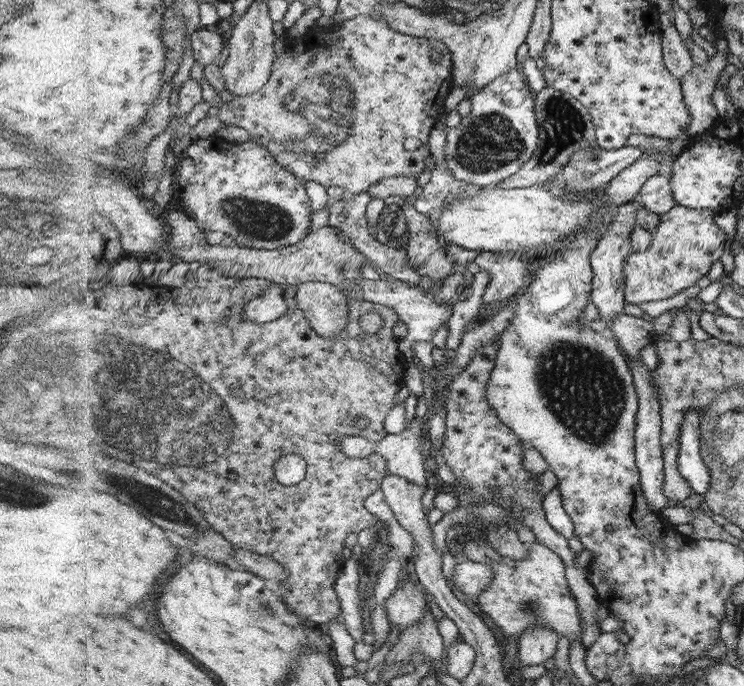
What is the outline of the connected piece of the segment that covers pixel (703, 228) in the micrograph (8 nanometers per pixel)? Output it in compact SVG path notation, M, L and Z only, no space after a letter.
M676 204L661 214L660 226L653 232L652 244L644 251L630 254L624 262L625 302L640 305L674 297L707 276L713 263L721 258L727 240L722 228L714 222L715 213Z

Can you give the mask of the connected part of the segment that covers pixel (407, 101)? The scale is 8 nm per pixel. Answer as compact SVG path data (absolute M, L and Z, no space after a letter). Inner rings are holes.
M358 14L358 16L349 18L348 20L333 23L333 26L330 22L328 26L320 25L311 28L312 32L308 34L308 38L312 42L292 42L291 51L277 59L273 68L271 81L256 94L244 96L243 98L232 95L230 96L232 101L227 96L219 117L226 125L239 126L248 130L252 136L252 141L269 147L277 156L279 162L294 170L296 174L307 181L314 180L326 188L341 186L344 188L345 197L360 192L367 192L368 188L375 182L392 176L418 176L424 171L426 158L430 156L430 152L428 152L428 134L434 128L434 124L439 122L438 114L440 112L438 112L438 108L444 108L444 100L446 100L448 90L450 90L450 72L452 72L453 54L445 42L430 40L428 36L417 37L410 36L409 34L400 34L398 31L392 30L392 27L386 23L384 19L374 19L370 14ZM430 50L441 52L442 59L438 64L432 62ZM324 112L330 112L330 118L324 118Z

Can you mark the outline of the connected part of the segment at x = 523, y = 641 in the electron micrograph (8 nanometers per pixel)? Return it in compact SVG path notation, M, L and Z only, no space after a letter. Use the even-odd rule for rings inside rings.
M534 625L517 641L518 658L524 666L542 664L556 652L559 634L548 625Z

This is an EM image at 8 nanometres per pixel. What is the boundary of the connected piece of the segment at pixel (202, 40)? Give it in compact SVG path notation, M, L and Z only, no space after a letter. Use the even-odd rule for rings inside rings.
M201 28L193 34L193 52L197 62L208 66L215 62L224 62L228 55L228 37L218 30Z

